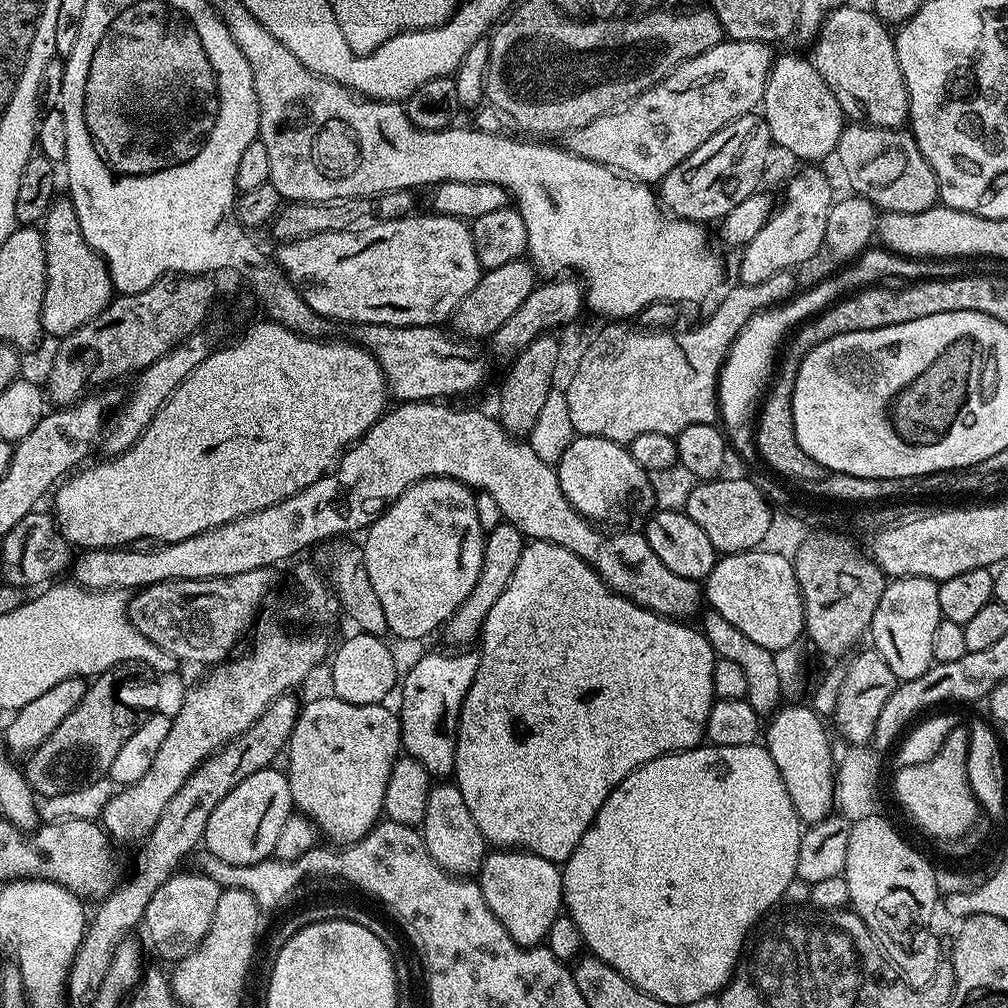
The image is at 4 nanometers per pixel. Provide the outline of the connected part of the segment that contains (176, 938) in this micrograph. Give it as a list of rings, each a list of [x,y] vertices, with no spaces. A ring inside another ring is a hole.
[[[177,870],[158,890],[144,911],[143,927],[148,927],[148,936],[156,952],[164,960],[179,962],[186,958],[206,938],[210,922],[214,922],[214,910],[218,906],[221,888],[214,878],[203,876],[199,870]]]

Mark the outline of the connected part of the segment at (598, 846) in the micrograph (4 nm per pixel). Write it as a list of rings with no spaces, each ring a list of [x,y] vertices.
[[[755,743],[747,744],[746,746],[701,746],[698,748],[687,748],[684,752],[671,752],[635,768],[612,791],[610,798],[606,798],[606,802],[602,802],[602,810],[598,810],[598,814],[594,818],[592,825],[586,830],[586,834],[582,834],[582,838],[578,842],[574,854],[570,854],[570,858],[565,860],[562,865],[562,886],[564,887],[563,907],[566,909],[567,915],[571,916],[572,921],[578,926],[578,930],[584,939],[584,948],[591,955],[597,956],[602,963],[609,964],[614,970],[618,970],[618,974],[622,974],[622,978],[634,982],[634,986],[638,986],[638,990],[642,990],[654,998],[658,998],[664,1005],[672,1006],[672,1004],[680,1004],[680,1006],[687,1006],[690,1002],[698,1002],[707,996],[716,996],[723,992],[725,986],[728,985],[729,980],[732,979],[733,972],[736,970],[736,965],[740,963],[742,953],[749,943],[750,933],[781,903],[783,892],[791,884],[792,880],[797,879],[796,867],[798,866],[798,846],[800,845],[801,835],[802,825],[798,814],[794,810],[794,802],[790,802],[790,794],[786,794],[786,786],[782,782],[782,774],[778,770],[778,766],[774,766],[774,758],[770,758],[767,747]]]

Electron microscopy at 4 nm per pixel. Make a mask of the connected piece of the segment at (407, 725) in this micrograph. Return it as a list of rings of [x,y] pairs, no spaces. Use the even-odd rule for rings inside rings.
[[[448,651],[452,652],[428,652],[421,660],[414,661],[412,669],[405,676],[403,673],[398,688],[398,719],[403,751],[413,756],[432,778],[448,778],[455,773],[460,711],[480,665],[480,657],[475,651]]]

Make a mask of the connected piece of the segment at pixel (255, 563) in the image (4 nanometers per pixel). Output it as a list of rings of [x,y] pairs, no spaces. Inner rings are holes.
[[[426,400],[397,403],[397,408],[389,407],[376,421],[376,425],[339,457],[334,470],[329,471],[318,482],[298,490],[298,494],[290,494],[290,498],[282,498],[282,502],[274,502],[274,506],[266,506],[217,528],[206,530],[194,538],[186,538],[173,544],[161,543],[154,550],[138,550],[135,546],[89,548],[75,557],[70,568],[71,579],[82,588],[106,592],[139,590],[167,580],[205,580],[246,574],[246,570],[259,568],[272,570],[275,569],[275,564],[298,555],[303,548],[308,548],[319,540],[328,540],[331,536],[344,536],[347,532],[358,531],[359,528],[360,531],[367,530],[403,492],[418,481],[431,476],[448,476],[460,484],[467,484],[473,490],[493,495],[498,501],[498,506],[502,506],[505,521],[515,525],[529,541],[545,540],[570,550],[570,554],[578,554],[578,558],[585,560],[608,583],[609,588],[613,588],[627,600],[633,600],[643,608],[649,608],[652,612],[669,618],[692,618],[688,616],[701,611],[706,600],[701,585],[690,578],[682,578],[682,574],[674,574],[674,570],[669,570],[666,562],[662,562],[662,558],[654,554],[643,531],[603,532],[600,529],[603,527],[597,526],[582,515],[566,498],[558,482],[555,467],[542,462],[542,458],[534,454],[527,442],[521,442],[514,438],[511,432],[507,432],[495,415],[487,416],[476,408],[447,408],[446,405],[444,402]]]

